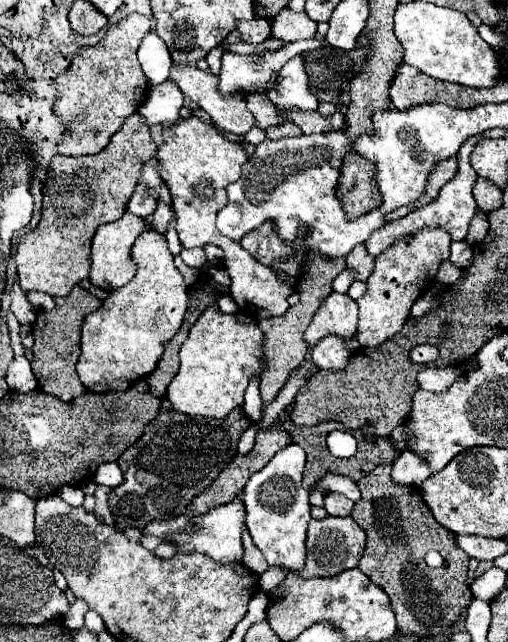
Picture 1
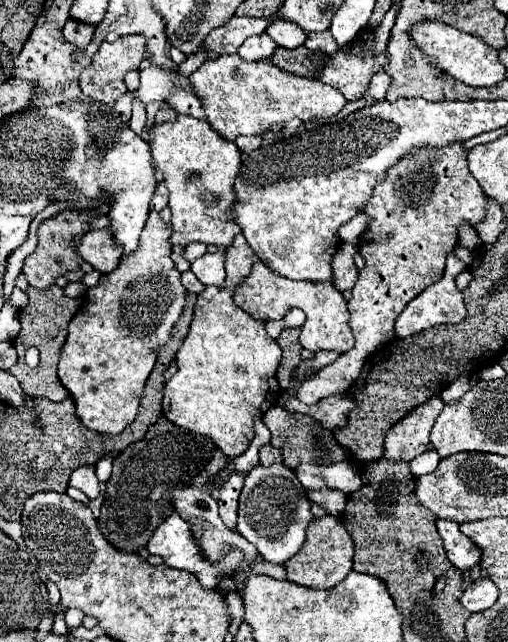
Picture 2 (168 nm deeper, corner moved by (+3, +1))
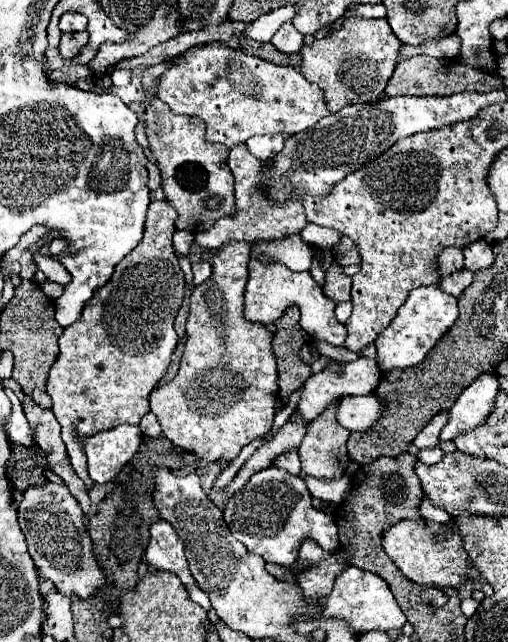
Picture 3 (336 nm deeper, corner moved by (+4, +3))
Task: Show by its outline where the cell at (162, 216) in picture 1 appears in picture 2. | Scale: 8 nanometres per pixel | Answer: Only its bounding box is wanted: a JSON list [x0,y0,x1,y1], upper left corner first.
[151,180,167,212]

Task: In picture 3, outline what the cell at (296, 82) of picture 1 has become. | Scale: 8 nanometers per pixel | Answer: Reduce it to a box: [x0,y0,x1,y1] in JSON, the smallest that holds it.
[246,134,284,162]

